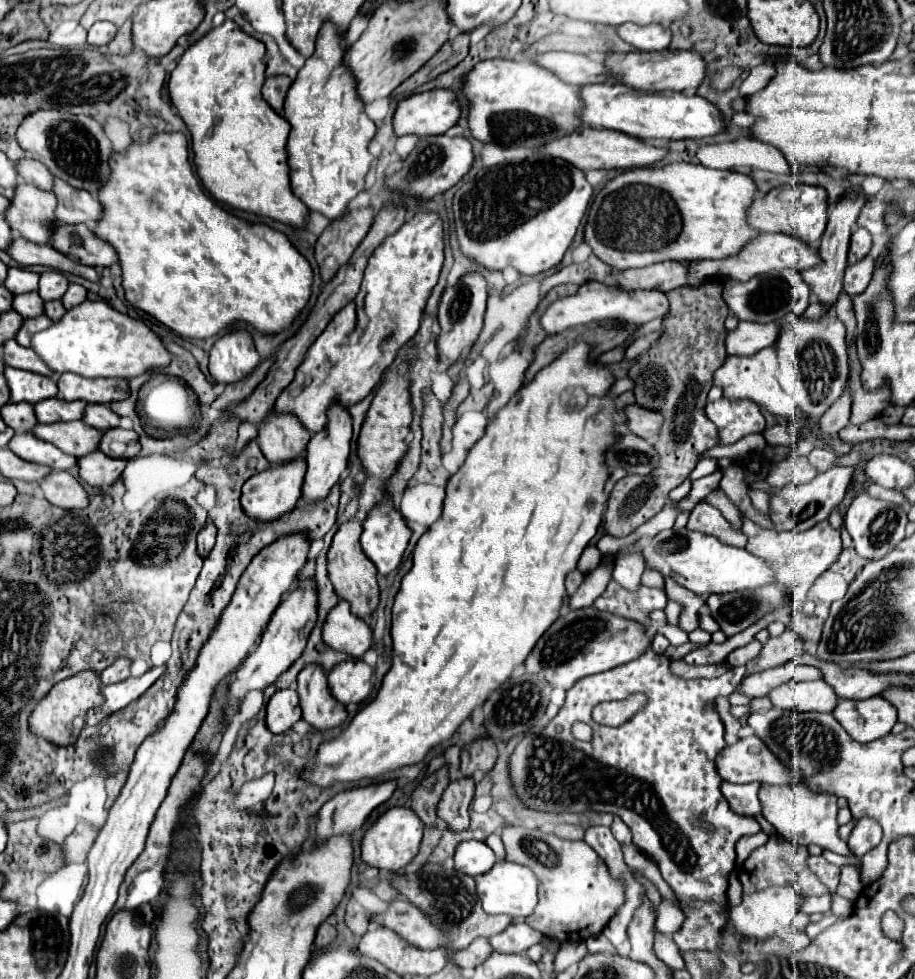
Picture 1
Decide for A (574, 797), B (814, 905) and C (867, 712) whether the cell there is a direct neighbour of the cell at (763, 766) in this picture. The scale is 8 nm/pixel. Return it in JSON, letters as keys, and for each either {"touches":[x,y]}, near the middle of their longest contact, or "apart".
{"A":{"touches":[715,764]},"B":"apart","C":"apart"}

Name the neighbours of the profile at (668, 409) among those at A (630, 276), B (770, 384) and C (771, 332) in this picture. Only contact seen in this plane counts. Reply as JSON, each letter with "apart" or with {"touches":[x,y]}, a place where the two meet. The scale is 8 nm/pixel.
{"A":{"touches":[675,288]},"B":{"touches":[718,369]},"C":{"touches":[725,344]}}

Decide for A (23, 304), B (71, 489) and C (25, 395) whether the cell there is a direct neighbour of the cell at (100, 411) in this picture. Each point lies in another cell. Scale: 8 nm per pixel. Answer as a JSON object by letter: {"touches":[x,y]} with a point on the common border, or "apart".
{"A":"apart","B":"apart","C":"apart"}

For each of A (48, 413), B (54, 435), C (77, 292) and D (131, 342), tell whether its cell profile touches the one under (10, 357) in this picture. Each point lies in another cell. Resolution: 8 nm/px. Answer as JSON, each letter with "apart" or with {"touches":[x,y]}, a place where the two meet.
{"A":"apart","B":"apart","C":"apart","D":{"touches":[42,361]}}

